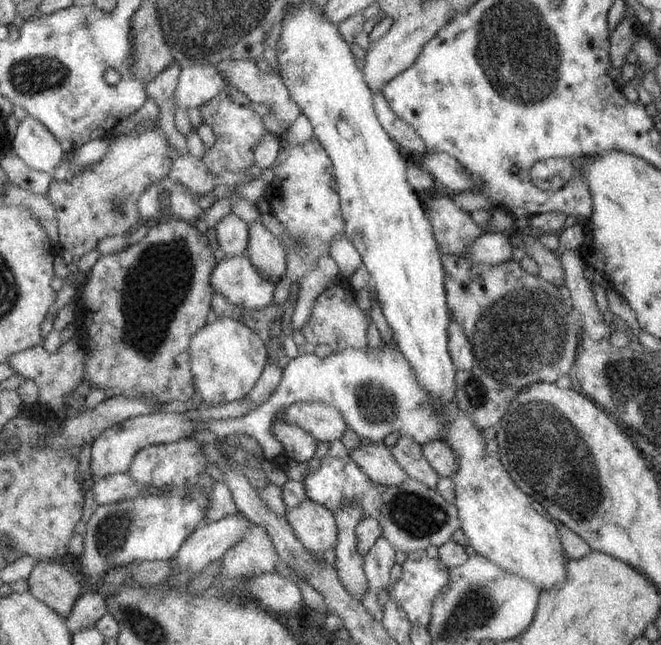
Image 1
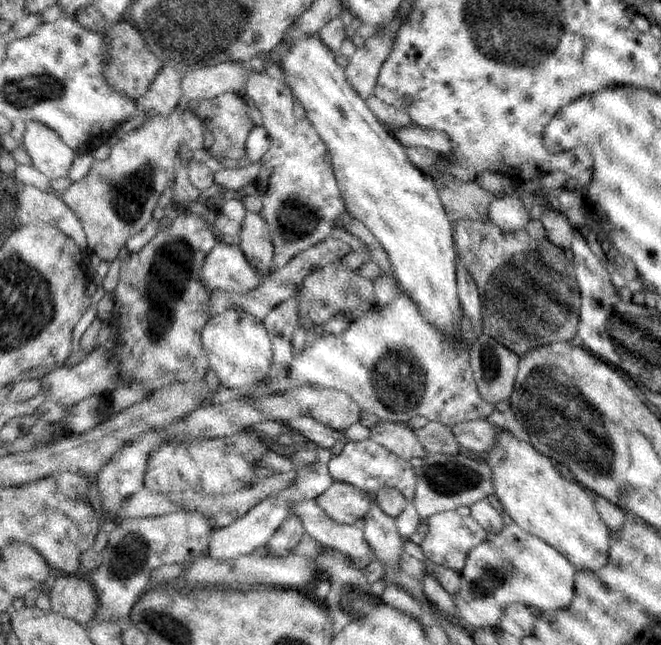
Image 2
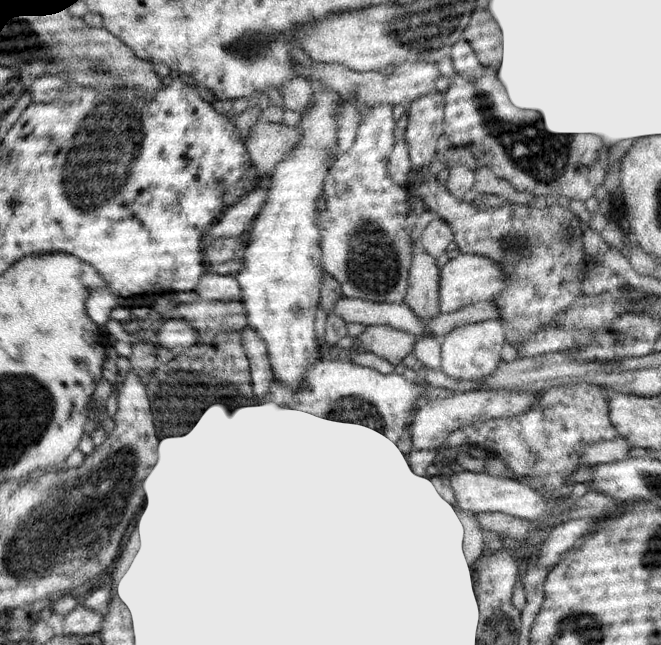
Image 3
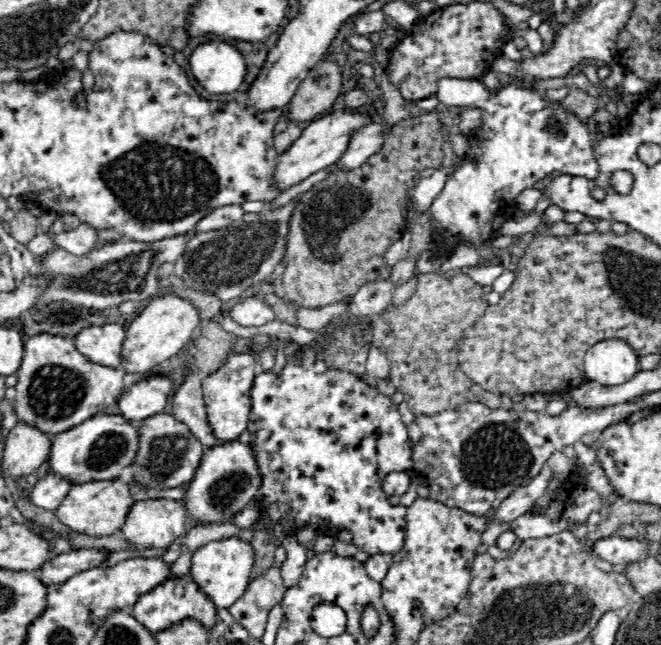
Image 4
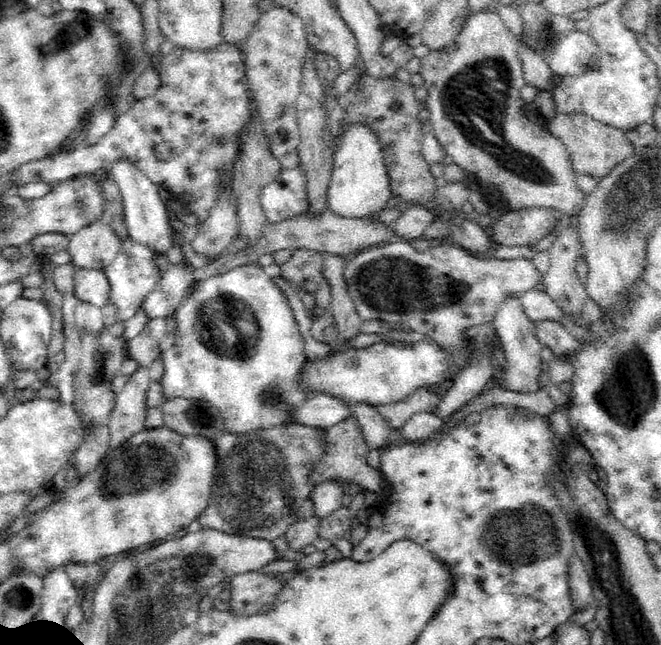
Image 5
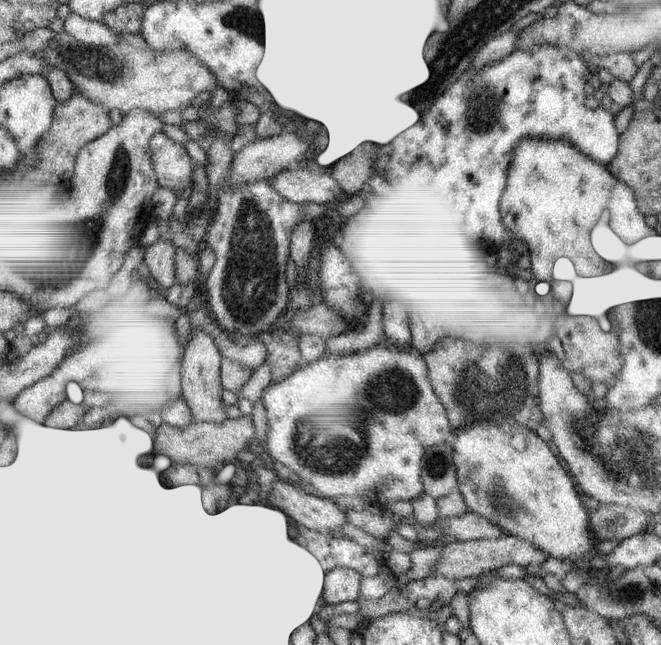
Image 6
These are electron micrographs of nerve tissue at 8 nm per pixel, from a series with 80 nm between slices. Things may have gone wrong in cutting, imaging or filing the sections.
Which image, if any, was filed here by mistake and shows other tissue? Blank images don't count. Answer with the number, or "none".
4

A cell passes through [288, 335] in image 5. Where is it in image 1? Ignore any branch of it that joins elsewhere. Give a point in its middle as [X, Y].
[378, 392]

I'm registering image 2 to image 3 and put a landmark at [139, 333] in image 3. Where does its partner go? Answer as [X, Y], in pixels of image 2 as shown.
[553, 205]

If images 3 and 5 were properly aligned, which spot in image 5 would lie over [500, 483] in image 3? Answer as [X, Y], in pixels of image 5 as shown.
[146, 185]

